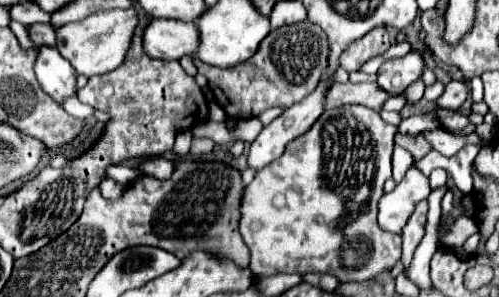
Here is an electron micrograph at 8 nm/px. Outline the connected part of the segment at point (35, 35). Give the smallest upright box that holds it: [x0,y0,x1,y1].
[29,23,55,45]

